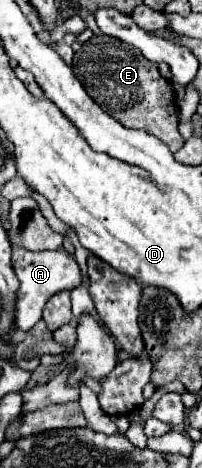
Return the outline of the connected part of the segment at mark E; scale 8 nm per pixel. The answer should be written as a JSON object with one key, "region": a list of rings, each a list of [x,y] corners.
{"region":[[[94,35],[74,53],[72,69],[86,93],[124,127],[144,129],[156,135],[172,153],[184,145],[184,139],[178,133],[176,97],[168,81],[160,75],[158,65],[144,59],[136,47],[110,35]]]}

